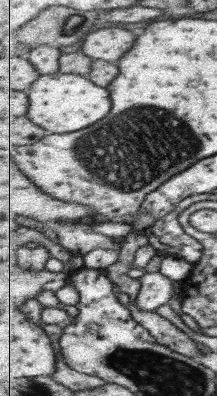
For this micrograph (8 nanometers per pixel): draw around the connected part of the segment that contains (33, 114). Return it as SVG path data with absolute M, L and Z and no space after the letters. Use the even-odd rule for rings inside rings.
M55 73L41 77L35 81L27 91L30 97L30 107L27 116L33 123L43 129L49 129L50 133L64 134L81 131L85 127L95 125L97 121L105 119L111 111L111 95L107 89L95 85L93 81L73 75L73 73Z

